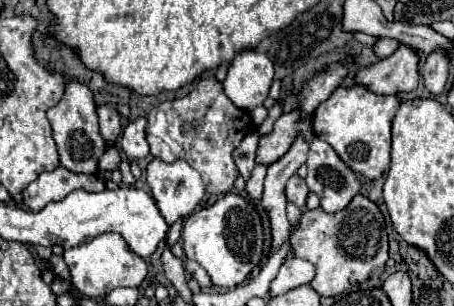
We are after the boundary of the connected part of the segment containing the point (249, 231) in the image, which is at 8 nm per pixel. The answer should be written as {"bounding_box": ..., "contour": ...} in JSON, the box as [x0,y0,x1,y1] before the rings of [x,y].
{"bounding_box":[182,193,264,287],"contour":[[[226,193],[214,205],[198,209],[186,217],[182,229],[182,247],[186,259],[198,261],[208,271],[216,287],[238,287],[264,257],[264,231],[260,215],[246,197]]]}

